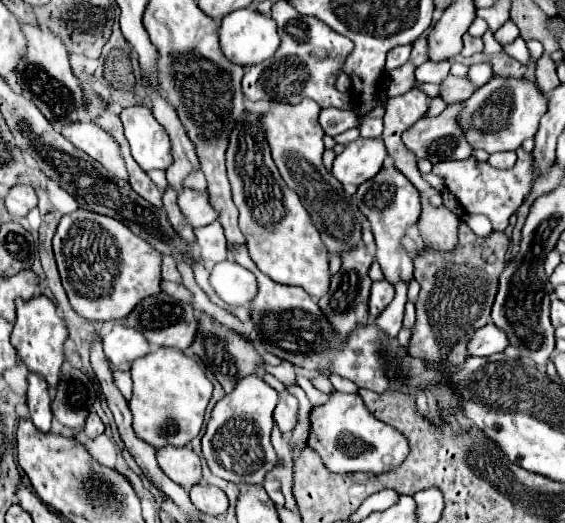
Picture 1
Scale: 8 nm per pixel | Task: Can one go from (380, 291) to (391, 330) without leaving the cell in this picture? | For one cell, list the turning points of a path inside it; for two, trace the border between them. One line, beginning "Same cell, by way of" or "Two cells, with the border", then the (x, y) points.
Two cells, with the border (374, 322), (375, 318), (393, 301), (394, 285)

